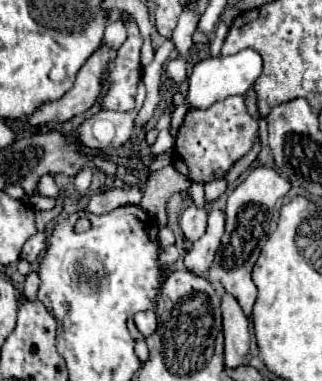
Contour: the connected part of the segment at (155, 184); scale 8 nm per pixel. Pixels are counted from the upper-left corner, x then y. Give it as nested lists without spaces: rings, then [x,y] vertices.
[[[166,166],[148,178],[146,196],[140,202],[140,208],[144,212],[148,212],[150,216],[154,216],[158,228],[164,228],[164,226],[168,226],[166,204],[168,204],[170,196],[178,190],[188,190],[190,184],[192,182],[188,178],[182,178],[182,174],[178,174],[174,170],[174,166]]]

